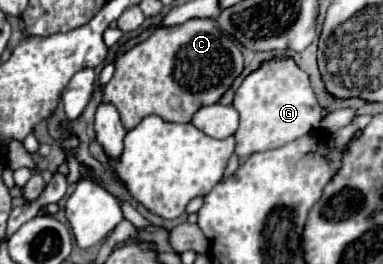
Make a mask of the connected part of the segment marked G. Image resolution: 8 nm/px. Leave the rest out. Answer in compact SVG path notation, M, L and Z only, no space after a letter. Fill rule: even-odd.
M292 59L270 61L250 73L234 95L234 109L240 113L240 127L234 135L238 157L278 149L310 133L312 129L318 129L322 119L322 107L318 105L308 73L302 71Z

